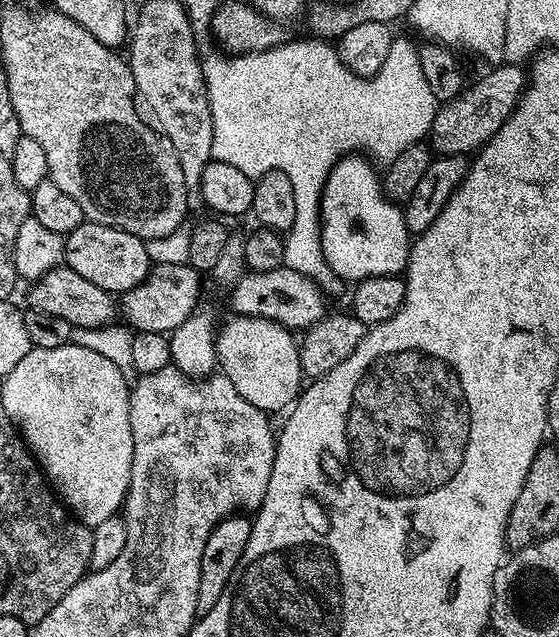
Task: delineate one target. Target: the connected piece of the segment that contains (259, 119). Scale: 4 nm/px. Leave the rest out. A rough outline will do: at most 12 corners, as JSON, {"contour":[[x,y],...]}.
{"contour":[[325,42],[205,52],[212,157],[294,187],[284,265],[342,288],[320,238],[340,158],[398,159],[438,102],[415,44],[324,93]]}

